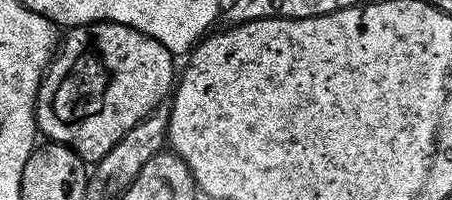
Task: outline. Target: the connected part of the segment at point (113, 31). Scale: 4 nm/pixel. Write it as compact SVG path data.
M103 21L69 28L42 76L38 100L34 103L34 119L39 132L46 135L49 142L71 147L84 161L102 159L133 126L148 118L158 105L167 102L176 83L174 63L176 57L164 49L160 41L123 23Z

